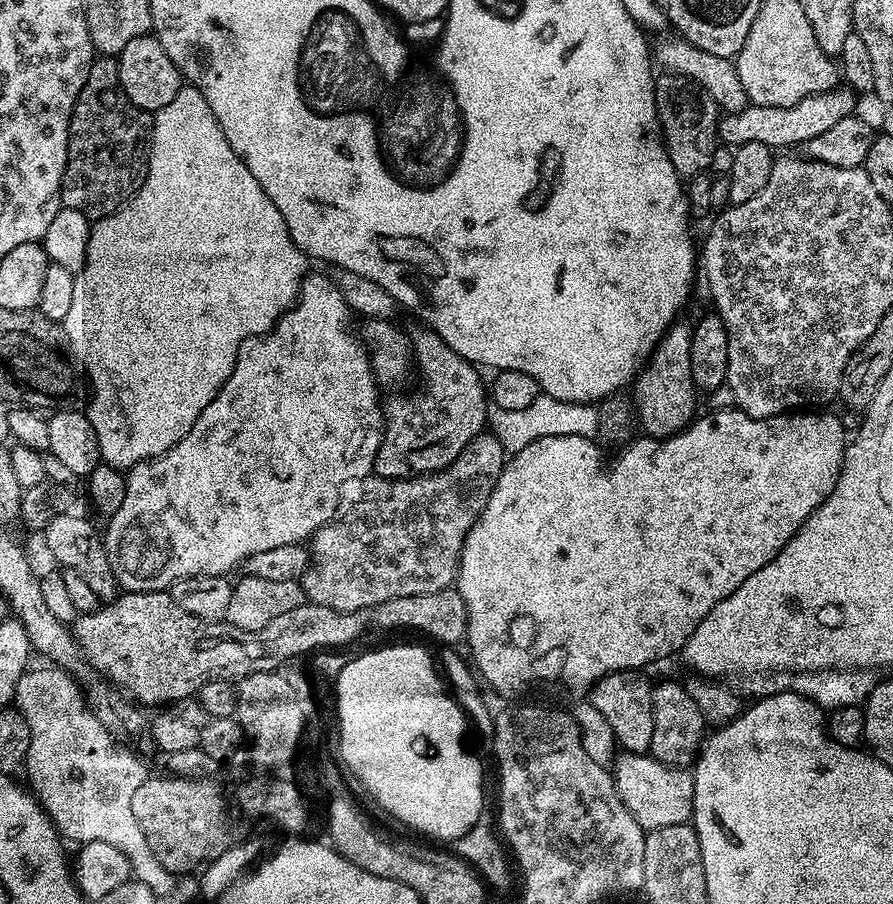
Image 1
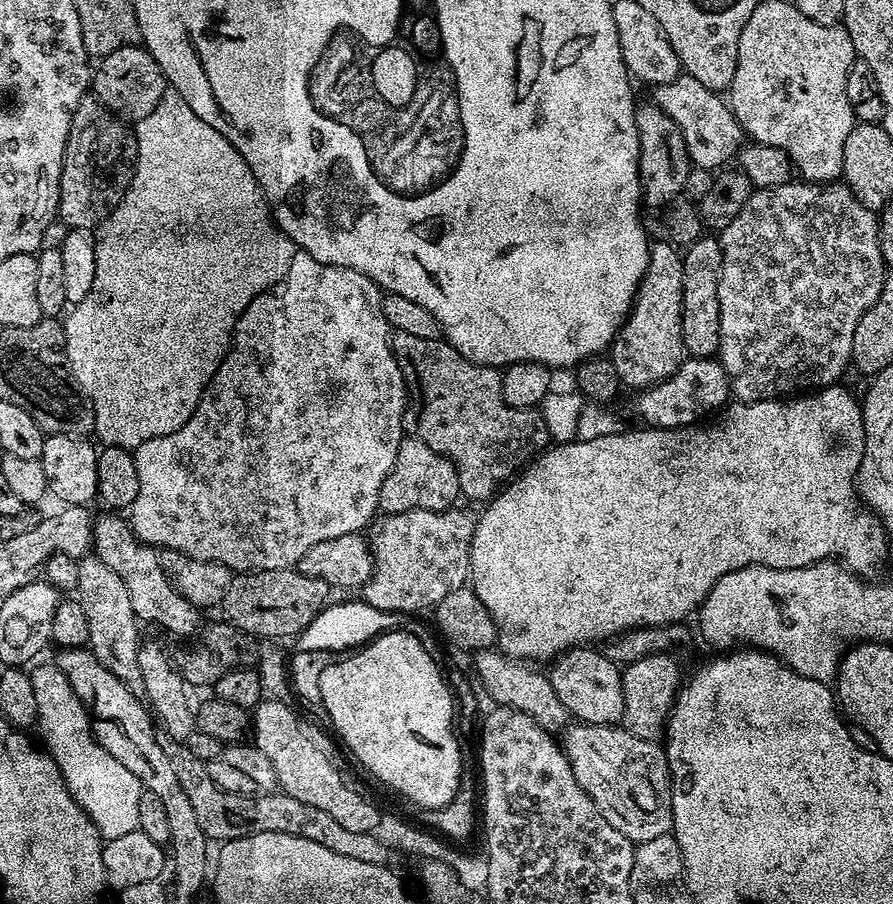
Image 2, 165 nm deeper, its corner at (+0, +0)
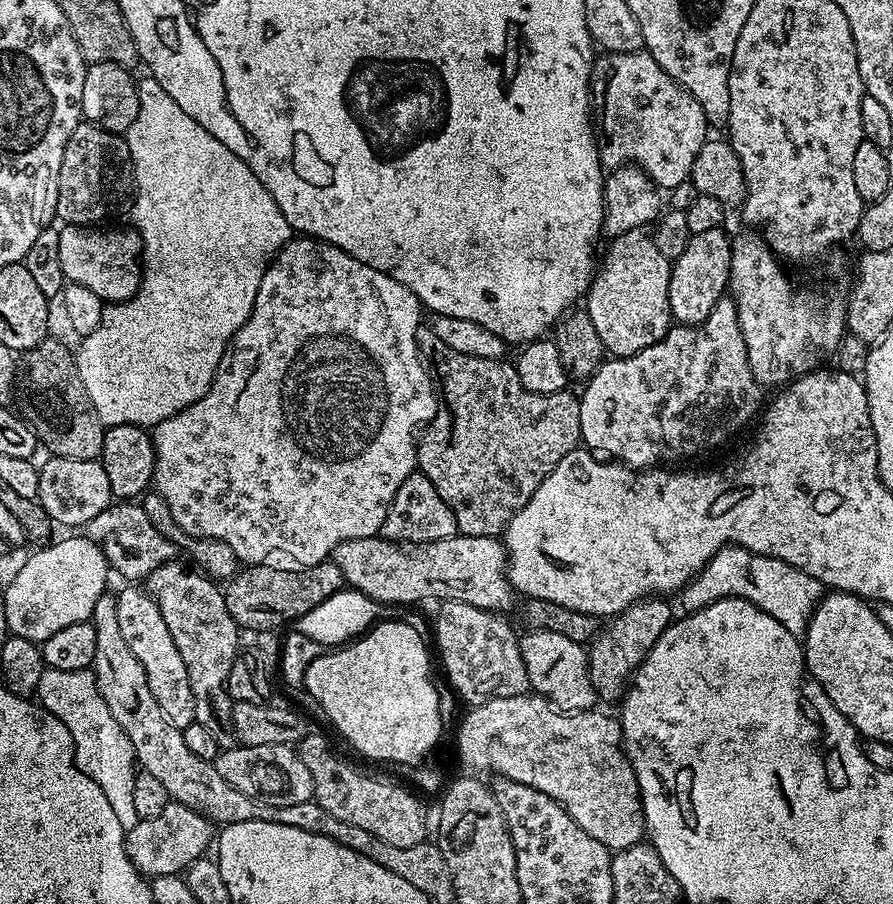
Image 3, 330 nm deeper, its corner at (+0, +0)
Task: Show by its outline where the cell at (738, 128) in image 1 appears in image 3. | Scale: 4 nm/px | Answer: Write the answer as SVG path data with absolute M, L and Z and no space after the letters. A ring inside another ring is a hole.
M646 50L639 52L604 52L595 57L592 65L592 108L597 125L604 124L604 136L599 137L598 149L600 163L605 169L622 168L625 164L635 164L650 177L660 190L671 190L692 175L694 158L702 150L704 141L709 139L710 125L704 119L702 106L686 89Z

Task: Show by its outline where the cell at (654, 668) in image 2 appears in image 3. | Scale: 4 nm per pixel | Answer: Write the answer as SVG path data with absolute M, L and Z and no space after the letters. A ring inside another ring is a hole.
M645 598L636 600L618 615L611 617L608 624L597 631L594 639L587 645L588 669L590 670L590 682L594 682L594 690L601 701L623 701L624 694L636 671L636 668L646 654L662 638L662 634L673 623L672 608L664 598Z

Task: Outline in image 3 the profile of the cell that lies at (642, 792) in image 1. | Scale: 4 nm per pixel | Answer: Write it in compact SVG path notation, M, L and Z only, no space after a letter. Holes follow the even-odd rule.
M525 694L510 698L494 698L485 704L467 709L464 721L456 732L456 748L465 769L484 768L489 764L497 777L517 780L534 790L544 792L558 802L602 846L613 850L629 848L645 839L644 807L640 801L640 787L628 755L624 752L624 735L615 715L607 716L601 710L561 712L542 696Z

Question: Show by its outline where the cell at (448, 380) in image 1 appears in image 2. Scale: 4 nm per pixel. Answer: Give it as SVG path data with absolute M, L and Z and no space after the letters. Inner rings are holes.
M405 435L398 446L398 458L382 482L379 511L384 514L398 514L406 510L434 510L444 512L461 499L458 470L438 450L430 450L426 442L416 436Z

